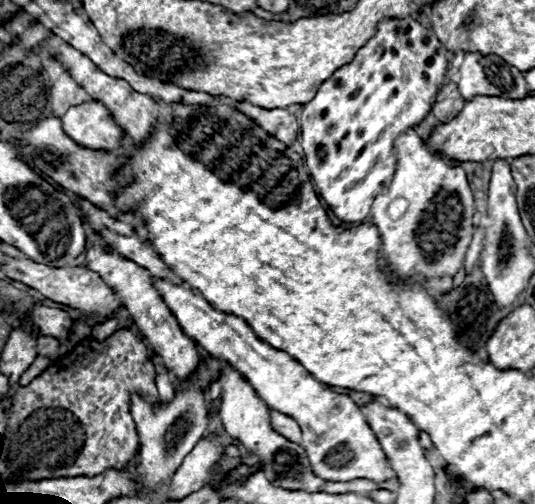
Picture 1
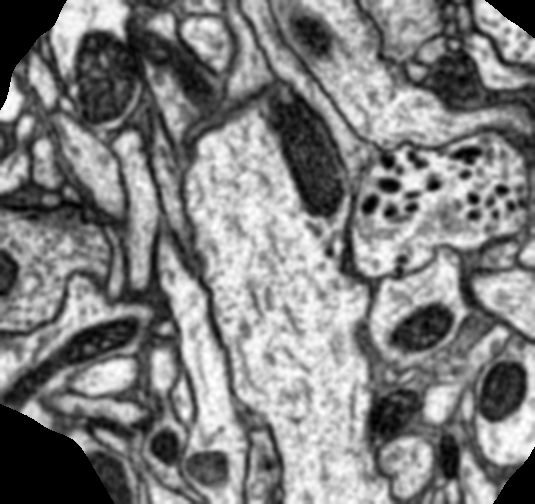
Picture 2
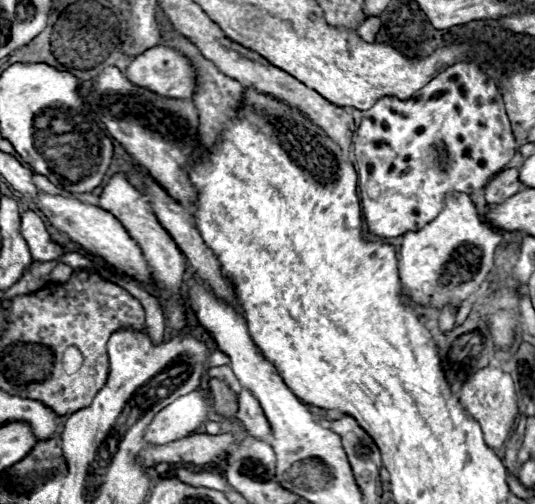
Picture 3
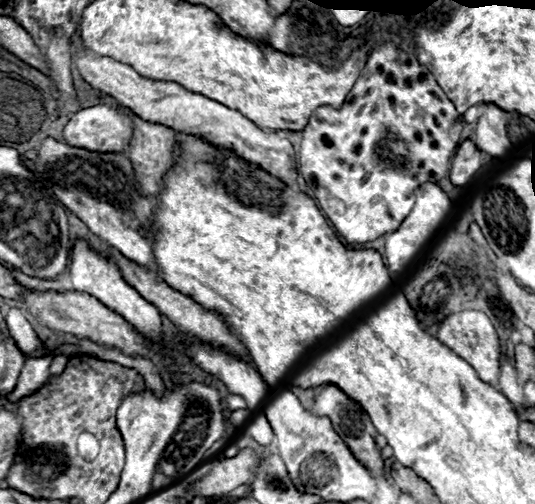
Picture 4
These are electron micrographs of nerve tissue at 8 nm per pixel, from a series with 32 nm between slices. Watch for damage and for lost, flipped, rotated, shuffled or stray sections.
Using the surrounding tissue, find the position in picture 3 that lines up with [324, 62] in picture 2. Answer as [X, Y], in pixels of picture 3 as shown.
[276, 46]

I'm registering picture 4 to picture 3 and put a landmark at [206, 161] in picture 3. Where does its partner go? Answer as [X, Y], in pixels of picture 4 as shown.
[146, 213]

